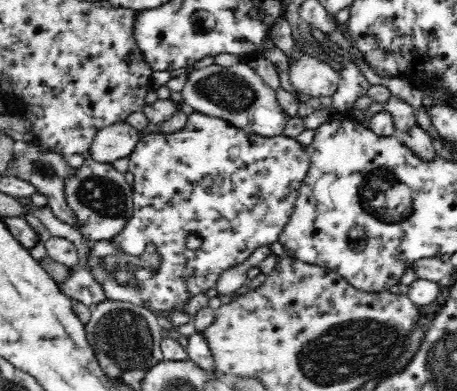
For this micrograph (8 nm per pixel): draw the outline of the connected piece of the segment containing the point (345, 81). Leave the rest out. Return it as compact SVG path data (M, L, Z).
M346 60L343 64L343 70L341 71L340 83L338 83L338 89L332 96L331 105L335 107L337 111L346 111L354 103L355 99L362 97L368 89L368 82L360 72L358 68L351 62Z

